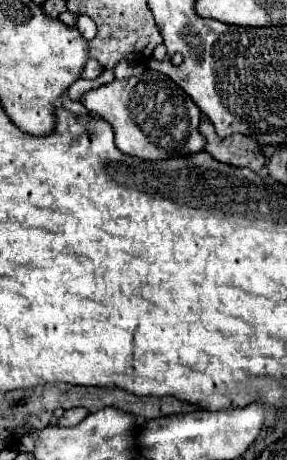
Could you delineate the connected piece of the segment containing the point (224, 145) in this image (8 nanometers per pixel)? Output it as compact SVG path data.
M209 119L201 123L201 133L207 139L205 151L217 161L233 165L233 167L247 167L251 171L261 171L261 167L265 165L261 147L251 137L231 135L227 139L219 139Z

